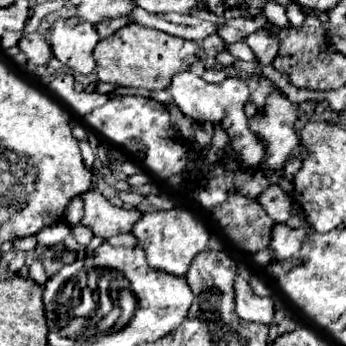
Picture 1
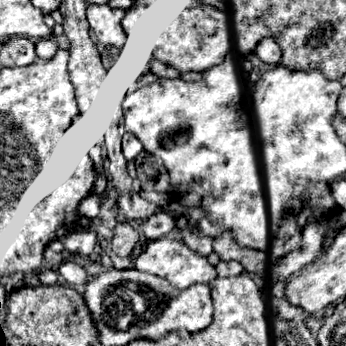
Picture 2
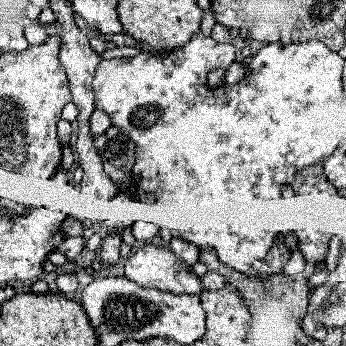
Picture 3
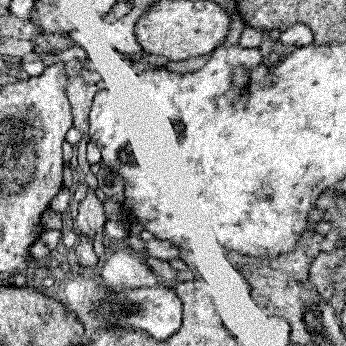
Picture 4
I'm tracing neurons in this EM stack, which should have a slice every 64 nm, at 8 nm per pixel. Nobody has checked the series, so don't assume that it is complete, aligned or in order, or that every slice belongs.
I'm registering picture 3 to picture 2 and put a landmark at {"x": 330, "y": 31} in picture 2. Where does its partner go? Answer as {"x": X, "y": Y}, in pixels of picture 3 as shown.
{"x": 325, "y": 7}

